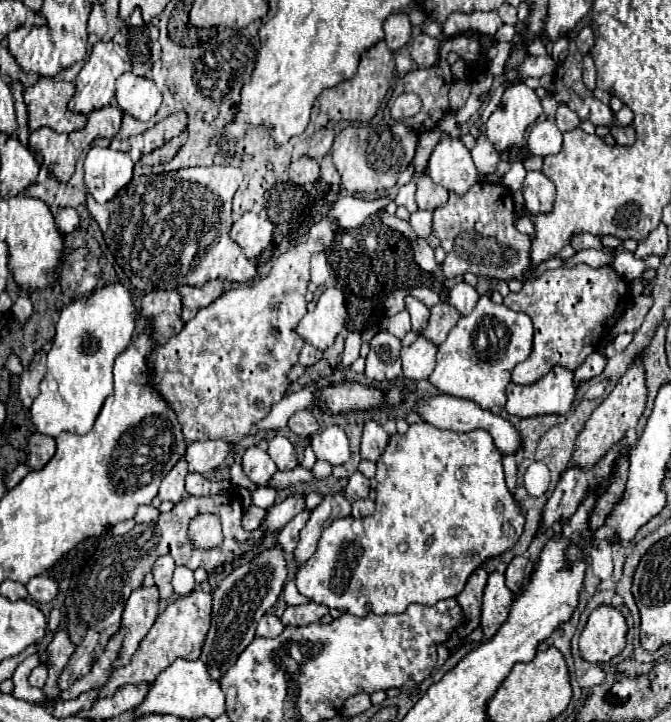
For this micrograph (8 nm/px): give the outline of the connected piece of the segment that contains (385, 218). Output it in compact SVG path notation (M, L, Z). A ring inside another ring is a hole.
M385 210L381 214L381 219L386 226L389 226L394 230L401 232L406 238L416 238L416 235L412 230L411 226L409 225L408 221L401 220L395 215L387 213Z

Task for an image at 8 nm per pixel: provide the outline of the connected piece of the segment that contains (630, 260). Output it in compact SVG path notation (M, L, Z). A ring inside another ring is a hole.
M619 253L613 261L613 269L627 281L633 281L641 275L641 259L635 259L633 253Z

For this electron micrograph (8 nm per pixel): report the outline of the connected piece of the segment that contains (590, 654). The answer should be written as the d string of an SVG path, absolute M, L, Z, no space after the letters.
M599 605L579 637L579 653L589 663L609 663L625 647L625 617L611 605Z

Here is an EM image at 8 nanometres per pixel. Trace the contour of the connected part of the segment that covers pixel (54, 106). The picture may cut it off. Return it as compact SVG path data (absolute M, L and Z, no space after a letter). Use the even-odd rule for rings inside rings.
M41 77L35 85L25 89L25 103L29 109L29 129L51 127L57 133L71 133L87 123L87 115L73 113L67 103L75 93L69 81Z

